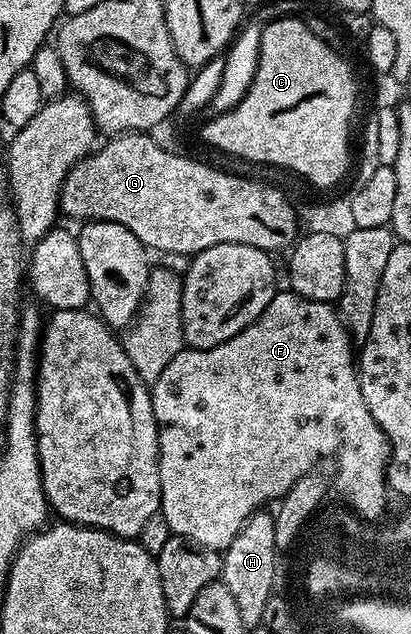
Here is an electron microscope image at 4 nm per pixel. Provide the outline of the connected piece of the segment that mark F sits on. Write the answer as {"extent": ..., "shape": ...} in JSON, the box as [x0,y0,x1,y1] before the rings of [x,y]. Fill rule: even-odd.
{"extent":[151,289,391,552],"shape":[[[292,289],[278,290],[273,300],[263,309],[263,313],[247,329],[235,333],[227,341],[215,345],[211,349],[182,349],[178,355],[159,373],[159,377],[151,384],[153,396],[153,412],[157,422],[157,440],[161,450],[161,510],[160,515],[167,521],[170,532],[181,535],[185,539],[195,541],[212,551],[224,552],[226,547],[235,541],[235,537],[243,529],[249,518],[262,510],[265,503],[280,501],[307,472],[318,466],[320,459],[337,458],[337,475],[335,471],[335,491],[345,491],[353,503],[357,503],[366,517],[377,515],[381,511],[381,481],[387,476],[391,448],[385,438],[383,429],[371,417],[361,392],[361,377],[355,366],[355,351],[351,346],[351,336],[345,330],[340,314],[330,304],[304,299]]]}

